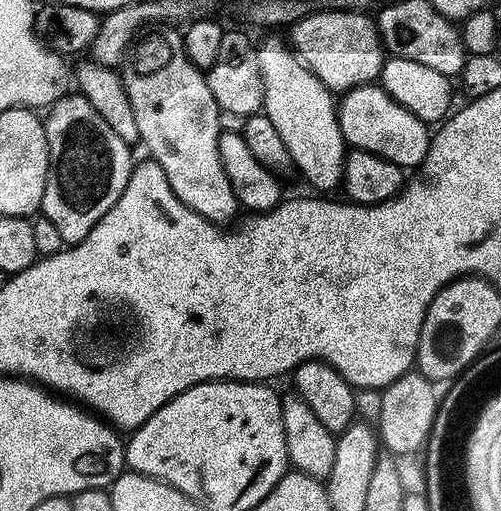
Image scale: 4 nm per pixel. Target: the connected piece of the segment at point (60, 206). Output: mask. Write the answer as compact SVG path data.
M64 94L50 105L47 114L43 129L49 146L49 166L41 212L49 218L49 222L53 222L53 226L57 226L64 245L70 246L84 240L89 230L93 230L93 226L97 226L102 216L115 205L117 198L121 198L131 177L132 149L117 138L117 130L113 130L113 126L109 126L109 122L105 122L105 118L101 118L101 114L97 114L83 96Z

